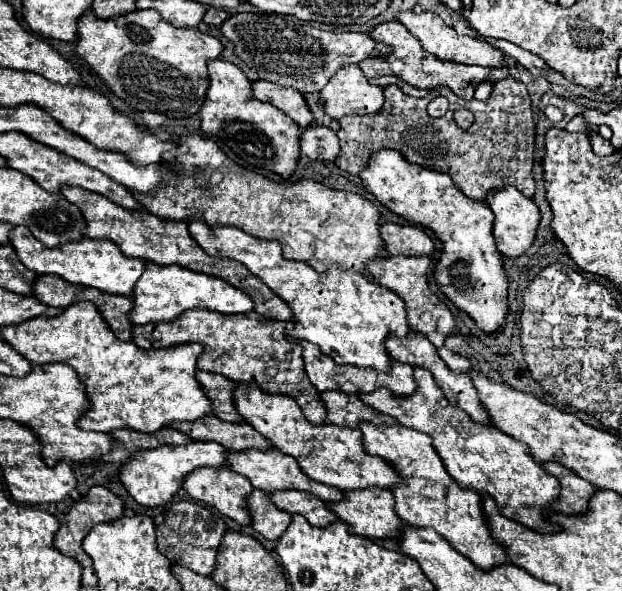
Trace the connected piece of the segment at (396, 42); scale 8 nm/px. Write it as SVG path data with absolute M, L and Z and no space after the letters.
M389 21L383 25L377 25L371 33L371 37L375 41L387 43L391 45L395 51L385 57L385 59L365 59L359 67L365 73L367 79L371 77L381 77L381 75L395 75L399 79L403 79L407 85L417 87L417 89L433 89L439 85L449 87L457 97L461 99L473 99L473 93L477 89L477 85L489 77L489 69L485 67L477 67L477 65L459 65L459 63L449 63L449 61L441 61L437 57L433 57L431 53L427 53L421 43L399 23L399 21Z

